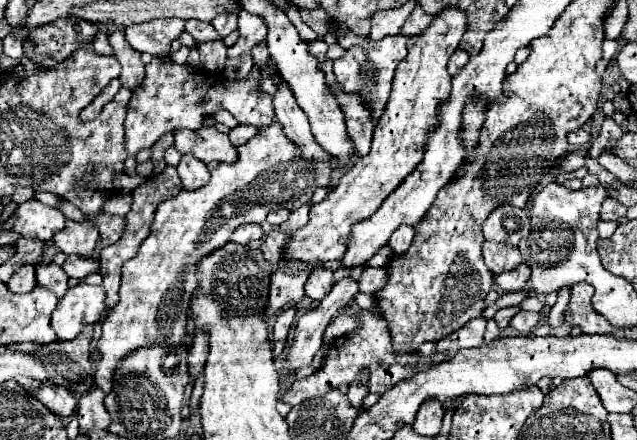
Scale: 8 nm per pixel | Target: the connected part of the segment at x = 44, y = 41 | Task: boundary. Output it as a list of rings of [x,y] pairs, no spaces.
[[[66,16],[62,20],[36,26],[30,32],[30,40],[24,40],[24,54],[36,64],[54,66],[64,60],[64,56],[70,56],[78,44],[90,42],[94,34],[96,28],[90,22],[78,16]]]

